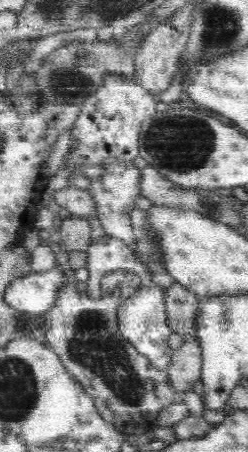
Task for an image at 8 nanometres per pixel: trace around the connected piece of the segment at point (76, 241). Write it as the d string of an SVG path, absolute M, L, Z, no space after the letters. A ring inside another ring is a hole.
M70 213L59 223L58 231L62 245L69 251L86 252L92 241L92 227L88 218Z

